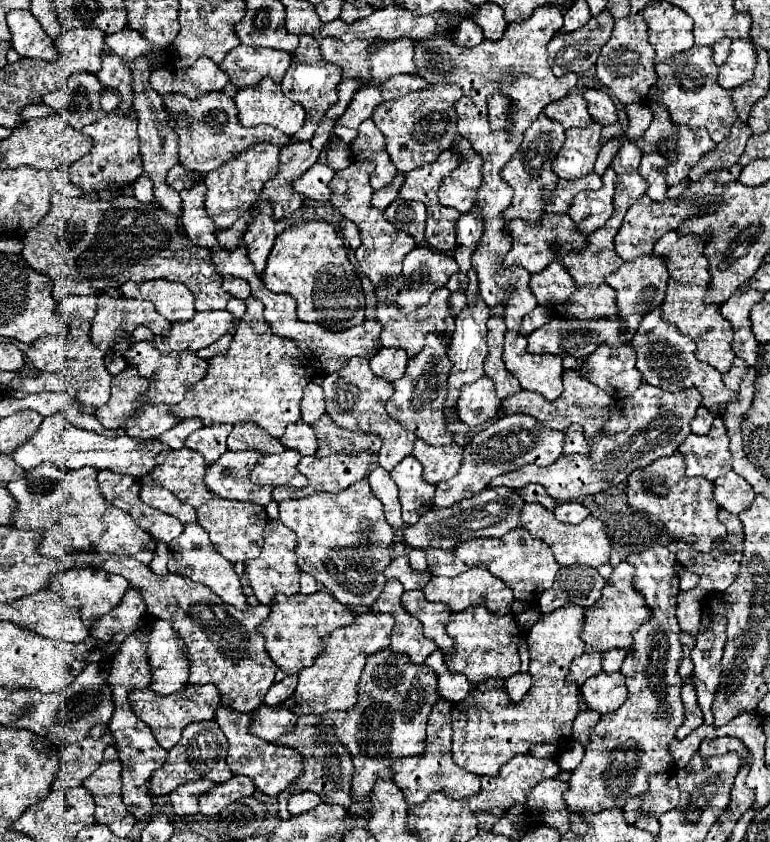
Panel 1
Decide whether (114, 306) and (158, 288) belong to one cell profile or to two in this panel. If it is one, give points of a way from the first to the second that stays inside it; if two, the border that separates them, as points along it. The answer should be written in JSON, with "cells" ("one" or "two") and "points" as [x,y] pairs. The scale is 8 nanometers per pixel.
{"cells":"two","points":[[121,294],[126,295],[128,298],[148,299],[153,303],[155,309],[172,324]]}

